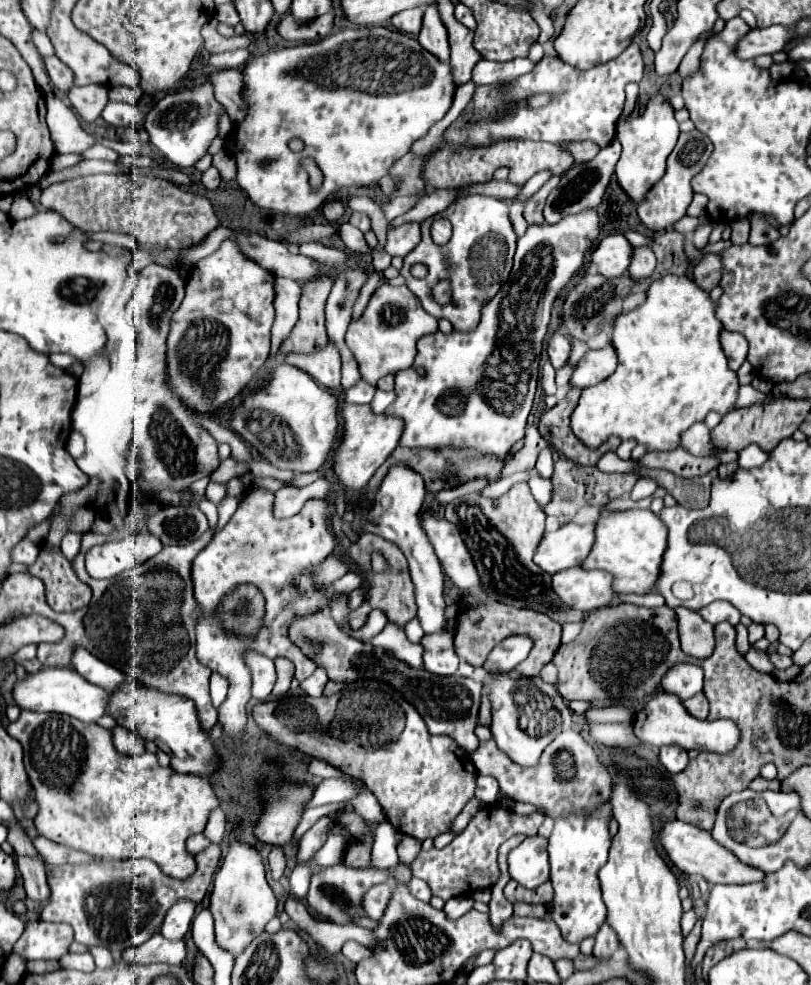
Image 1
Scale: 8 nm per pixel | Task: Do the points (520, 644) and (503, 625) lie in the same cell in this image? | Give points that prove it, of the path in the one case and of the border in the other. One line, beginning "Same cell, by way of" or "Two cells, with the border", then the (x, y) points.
Two cells, with the border (496, 646), (506, 637), (517, 634), (529, 635), (533, 639), (534, 648), (530, 651), (528, 658), (522, 661), (522, 664), (519, 664)

